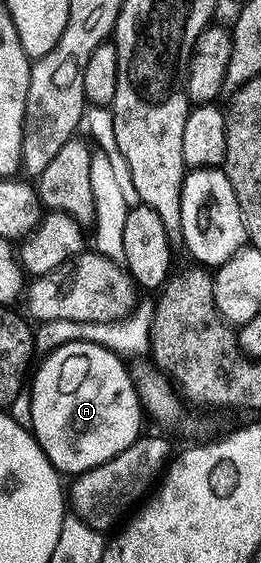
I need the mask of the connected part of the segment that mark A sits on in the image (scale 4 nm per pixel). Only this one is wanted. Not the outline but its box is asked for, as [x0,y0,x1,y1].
[28,342,144,475]

